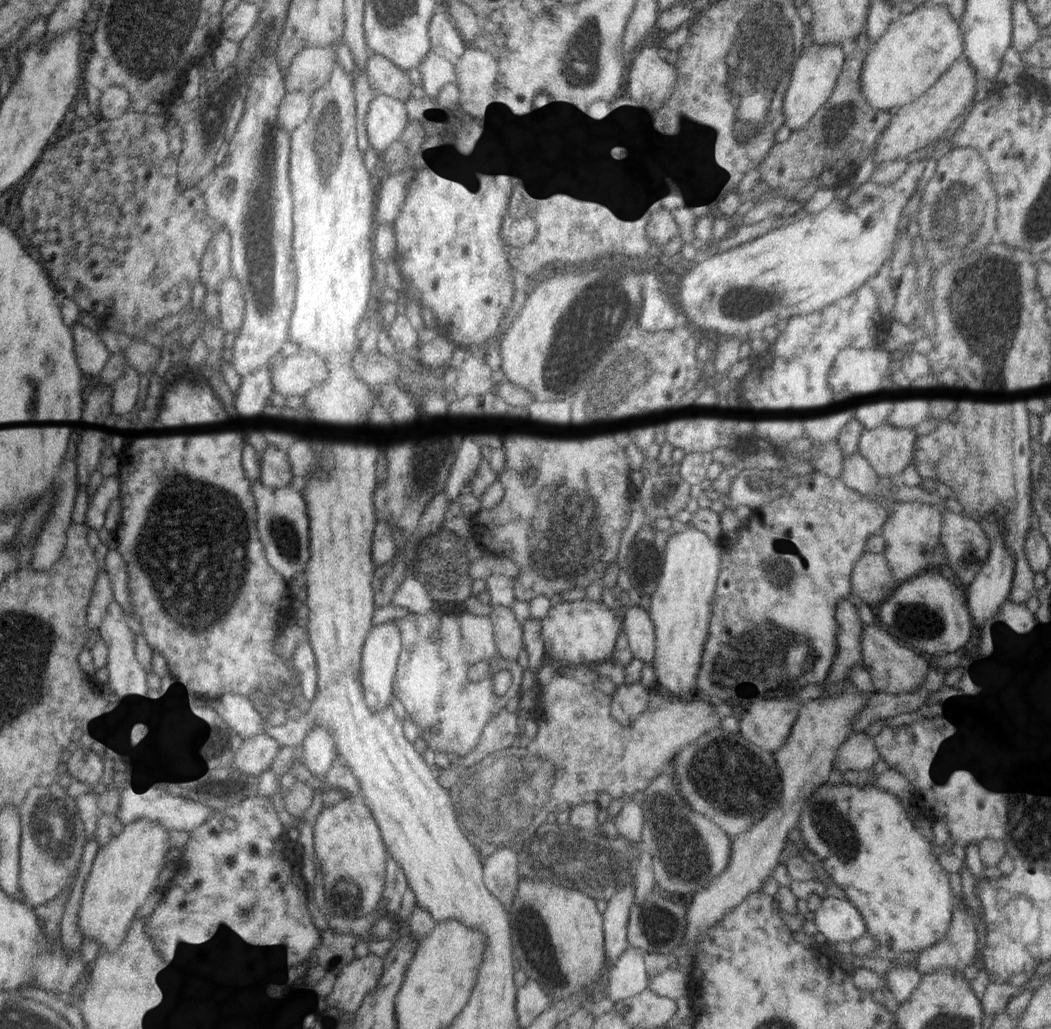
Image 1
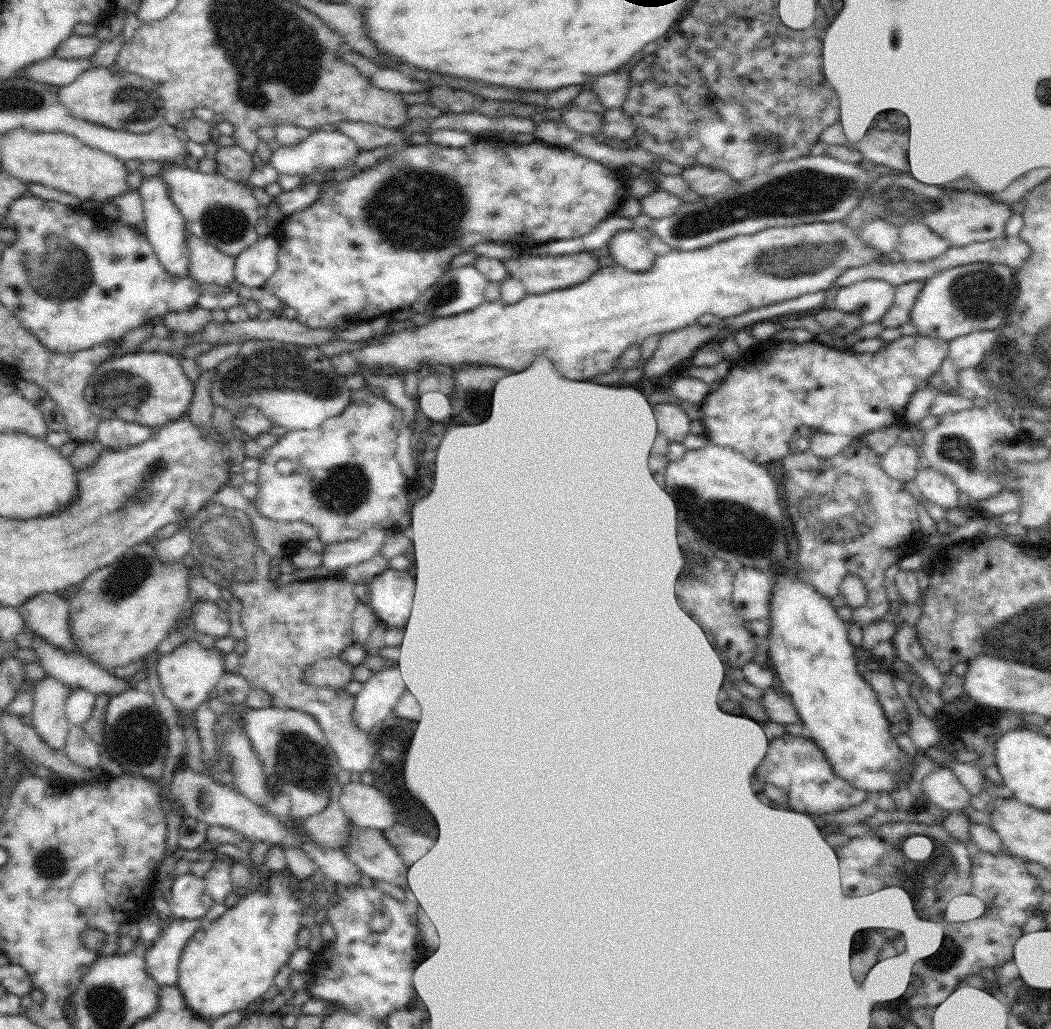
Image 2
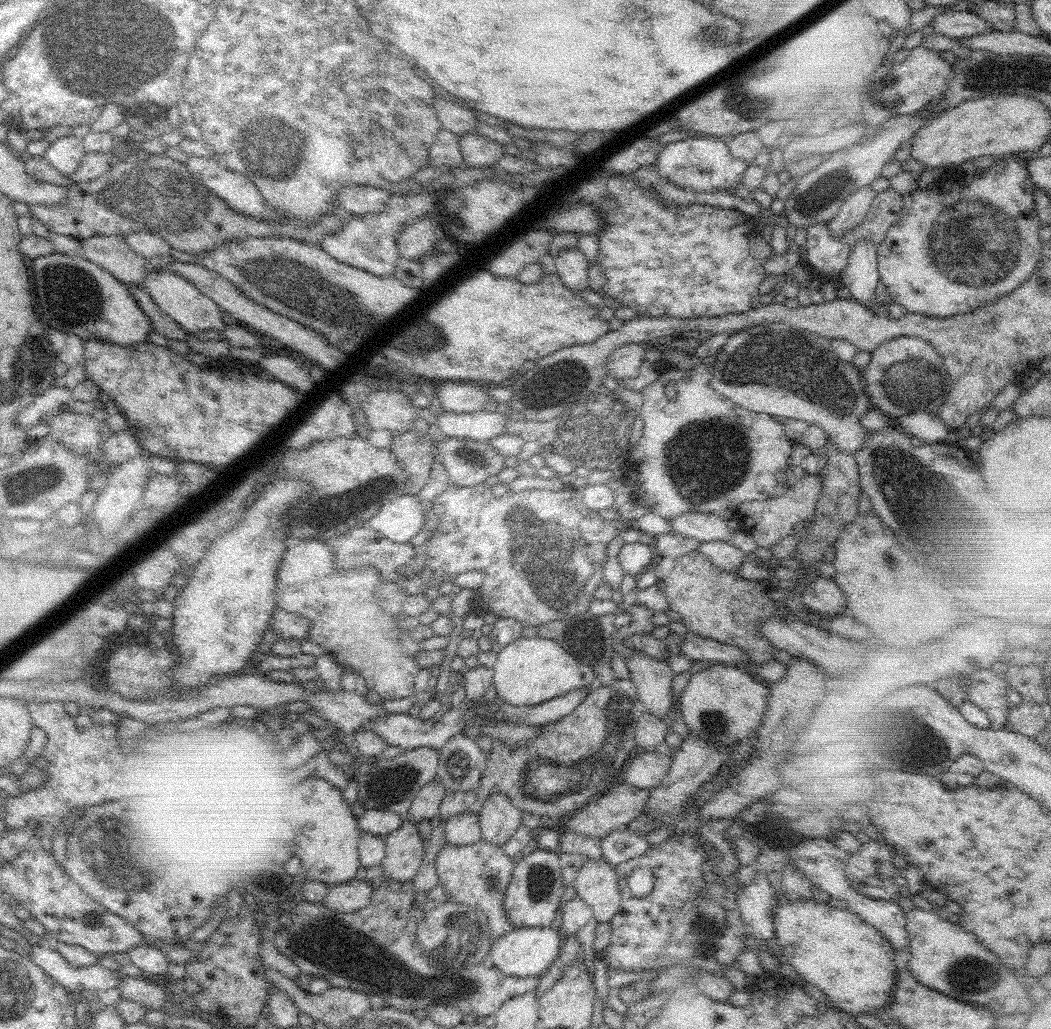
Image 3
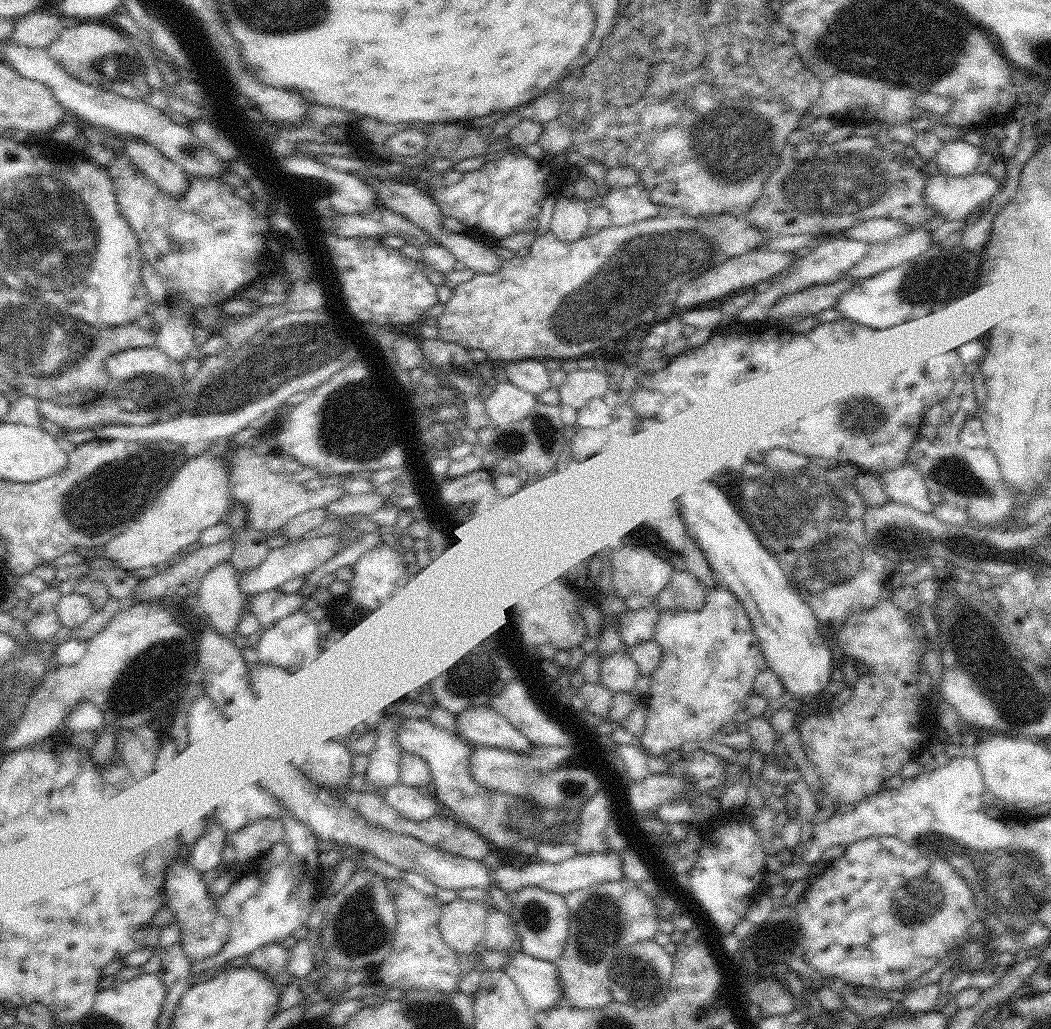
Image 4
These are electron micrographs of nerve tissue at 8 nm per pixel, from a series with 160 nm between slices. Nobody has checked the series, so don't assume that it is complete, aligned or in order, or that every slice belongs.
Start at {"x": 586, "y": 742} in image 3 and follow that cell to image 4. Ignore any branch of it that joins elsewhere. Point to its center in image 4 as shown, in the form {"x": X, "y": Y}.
{"x": 501, "y": 819}

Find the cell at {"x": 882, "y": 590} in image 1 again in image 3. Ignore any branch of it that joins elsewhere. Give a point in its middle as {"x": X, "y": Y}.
{"x": 497, "y": 818}

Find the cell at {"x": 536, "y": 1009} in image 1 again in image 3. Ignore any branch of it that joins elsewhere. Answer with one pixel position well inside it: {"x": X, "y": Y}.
{"x": 973, "y": 647}

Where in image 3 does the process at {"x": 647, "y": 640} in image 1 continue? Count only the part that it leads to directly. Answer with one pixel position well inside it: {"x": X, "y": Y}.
{"x": 651, "y": 679}

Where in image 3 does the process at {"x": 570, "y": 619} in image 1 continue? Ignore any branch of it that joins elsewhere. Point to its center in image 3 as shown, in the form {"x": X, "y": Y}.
{"x": 636, "y": 557}

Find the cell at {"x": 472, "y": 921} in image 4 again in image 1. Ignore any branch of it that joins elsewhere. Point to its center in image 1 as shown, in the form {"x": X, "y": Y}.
{"x": 894, "y": 668}

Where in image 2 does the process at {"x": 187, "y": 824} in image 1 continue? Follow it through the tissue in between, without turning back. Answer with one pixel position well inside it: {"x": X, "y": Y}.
{"x": 165, "y": 227}

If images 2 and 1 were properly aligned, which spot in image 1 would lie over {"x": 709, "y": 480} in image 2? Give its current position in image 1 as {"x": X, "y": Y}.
{"x": 526, "y": 361}

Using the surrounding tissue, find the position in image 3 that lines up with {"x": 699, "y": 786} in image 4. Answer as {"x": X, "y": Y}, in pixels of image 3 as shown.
{"x": 355, "y": 722}

